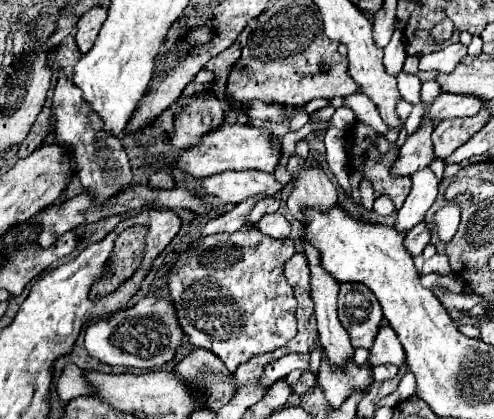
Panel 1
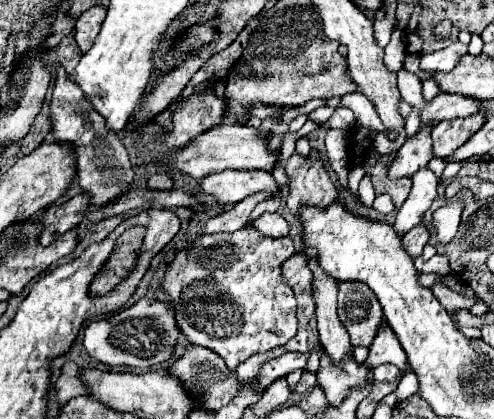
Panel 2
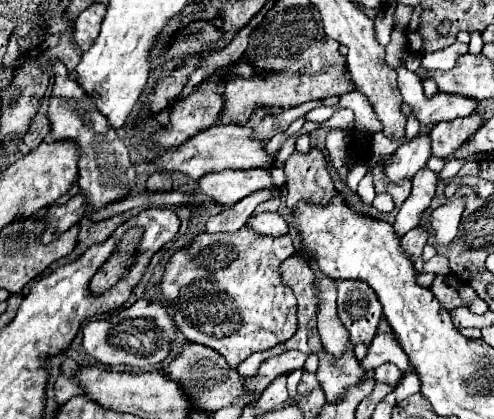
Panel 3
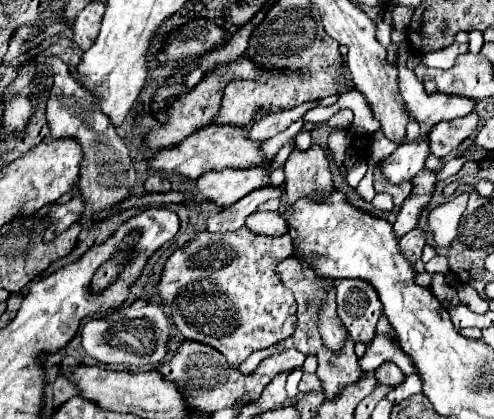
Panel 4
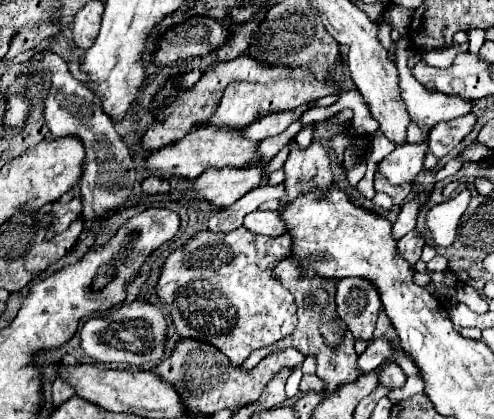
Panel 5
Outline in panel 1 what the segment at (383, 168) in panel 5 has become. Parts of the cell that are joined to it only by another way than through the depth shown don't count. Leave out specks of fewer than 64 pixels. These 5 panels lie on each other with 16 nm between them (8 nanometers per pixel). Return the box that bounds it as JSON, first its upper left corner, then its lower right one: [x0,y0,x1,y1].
[392,122,434,176]

